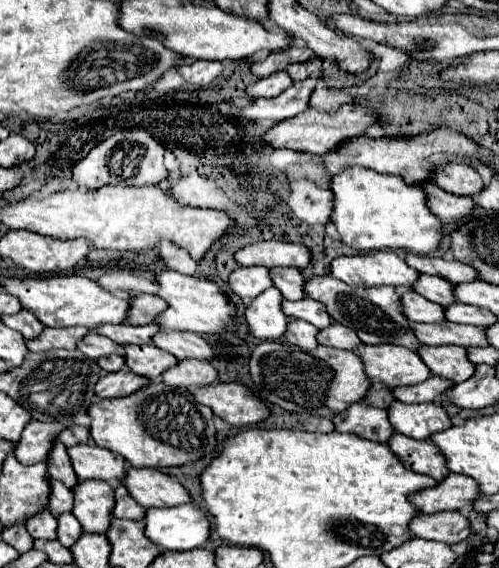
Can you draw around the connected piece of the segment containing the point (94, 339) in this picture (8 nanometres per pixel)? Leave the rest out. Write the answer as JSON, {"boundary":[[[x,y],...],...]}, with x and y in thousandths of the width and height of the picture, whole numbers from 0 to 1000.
{"boundary":[[[178,585],[178,588],[158,602],[158,616],[162,616],[170,627],[186,630],[186,634],[194,634],[194,630],[202,630],[202,627],[218,627],[218,623],[234,623],[234,627],[246,627],[246,623],[251,623],[251,620],[246,620],[246,609],[238,609],[238,606],[222,602],[214,592],[190,588],[190,585]]]}

